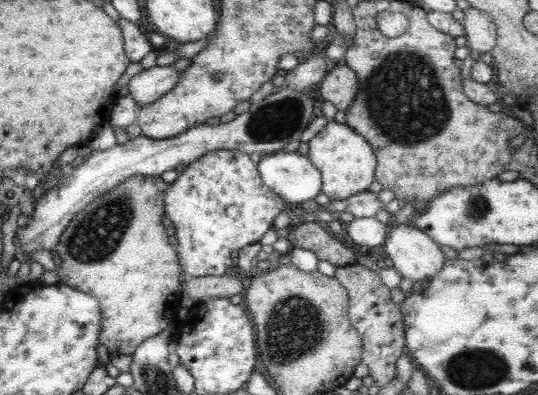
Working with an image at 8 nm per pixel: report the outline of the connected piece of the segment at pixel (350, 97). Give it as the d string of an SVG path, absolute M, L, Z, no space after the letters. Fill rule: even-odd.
M344 63L329 70L317 86L324 101L332 102L338 110L343 111L351 107L359 89L356 73Z

